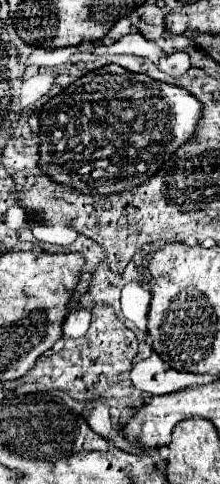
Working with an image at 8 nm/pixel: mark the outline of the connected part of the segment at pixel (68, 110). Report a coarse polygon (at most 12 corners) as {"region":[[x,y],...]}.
{"region":[[87,73],[41,111],[39,165],[81,193],[147,181],[199,101]]}

